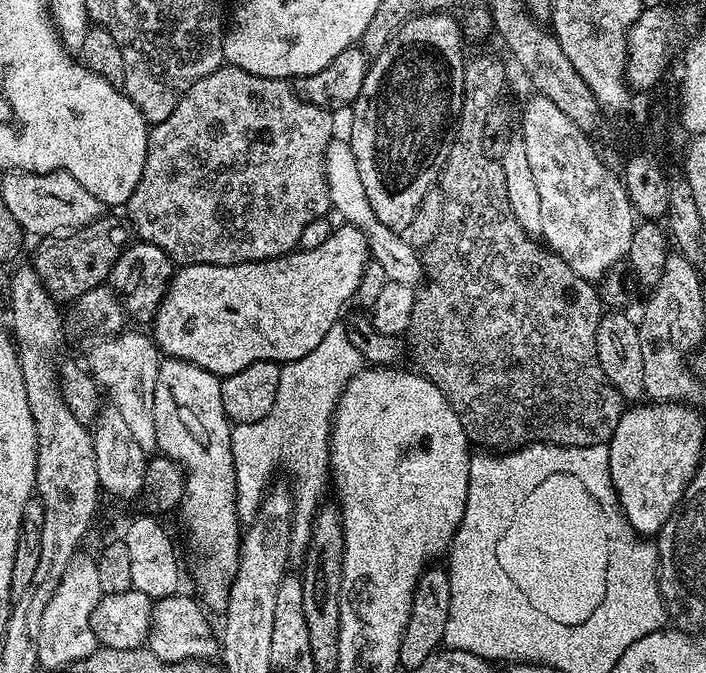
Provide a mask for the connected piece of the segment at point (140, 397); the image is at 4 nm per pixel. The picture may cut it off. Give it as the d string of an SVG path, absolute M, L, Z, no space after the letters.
M125 330L119 336L105 336L95 341L97 344L88 352L86 367L96 383L106 389L111 407L122 414L122 422L130 429L130 434L146 454L157 451L158 430L154 430L154 386L158 380L158 370L162 353L156 347L151 335Z

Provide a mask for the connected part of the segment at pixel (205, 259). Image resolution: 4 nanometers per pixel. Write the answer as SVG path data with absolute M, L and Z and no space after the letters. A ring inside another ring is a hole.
M225 63L214 74L206 74L206 78L198 78L186 94L174 106L174 114L162 122L151 125L148 134L148 153L146 166L142 166L142 178L138 186L134 186L134 194L130 194L126 205L126 219L135 235L145 244L153 244L161 248L177 265L186 264L245 264L255 260L272 260L275 256L286 256L299 245L302 230L310 226L310 222L327 217L332 202L327 186L327 174L324 172L324 159L328 144L334 139L332 133L333 113L326 108L307 104L295 87L287 80L275 80L258 74L250 74L246 70Z

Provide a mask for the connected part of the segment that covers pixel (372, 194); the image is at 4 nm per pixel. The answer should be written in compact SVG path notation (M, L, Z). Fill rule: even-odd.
M424 10L413 14L400 27L400 33L369 63L360 96L350 105L352 133L347 134L346 140L352 145L354 158L357 159L366 199L378 221L397 233L408 229L426 194L437 187L460 124L466 56L463 56L464 44L460 41L460 24L448 15L452 14L444 10Z

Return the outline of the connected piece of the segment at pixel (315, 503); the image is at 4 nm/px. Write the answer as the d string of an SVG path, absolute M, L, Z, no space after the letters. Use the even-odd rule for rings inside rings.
M338 322L326 330L326 338L322 338L322 342L318 342L310 354L289 360L281 367L278 398L274 400L270 414L266 414L266 418L258 418L258 422L238 424L232 429L230 446L234 454L237 501L259 501L269 487L267 484L272 472L280 467L292 475L290 548L293 553L308 551L316 510L325 499L324 487L330 484L328 437L332 434L332 417L336 414L336 404L345 386L361 368L362 357L348 337L348 329Z

